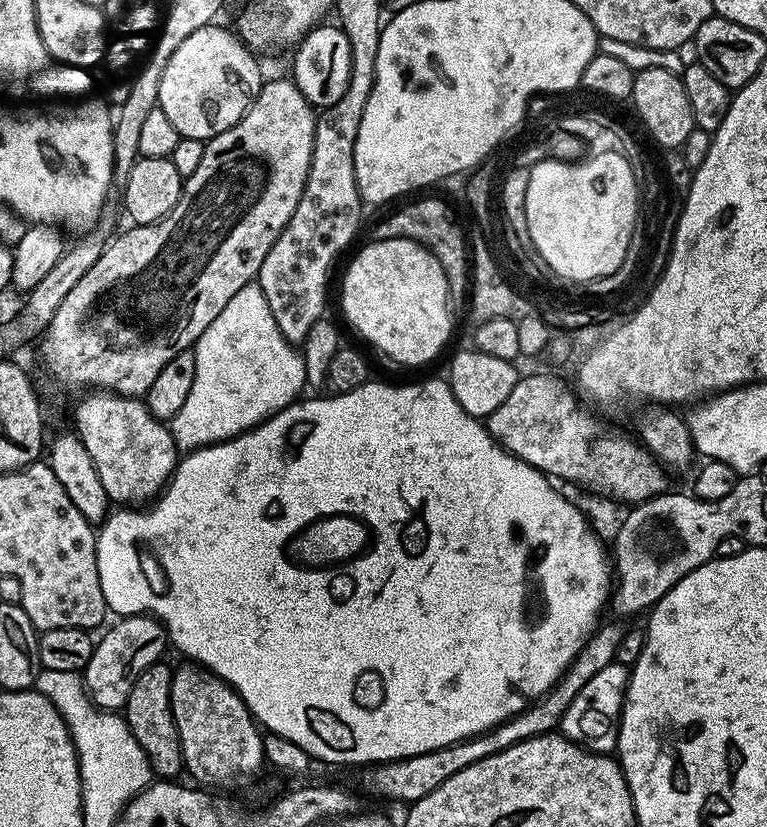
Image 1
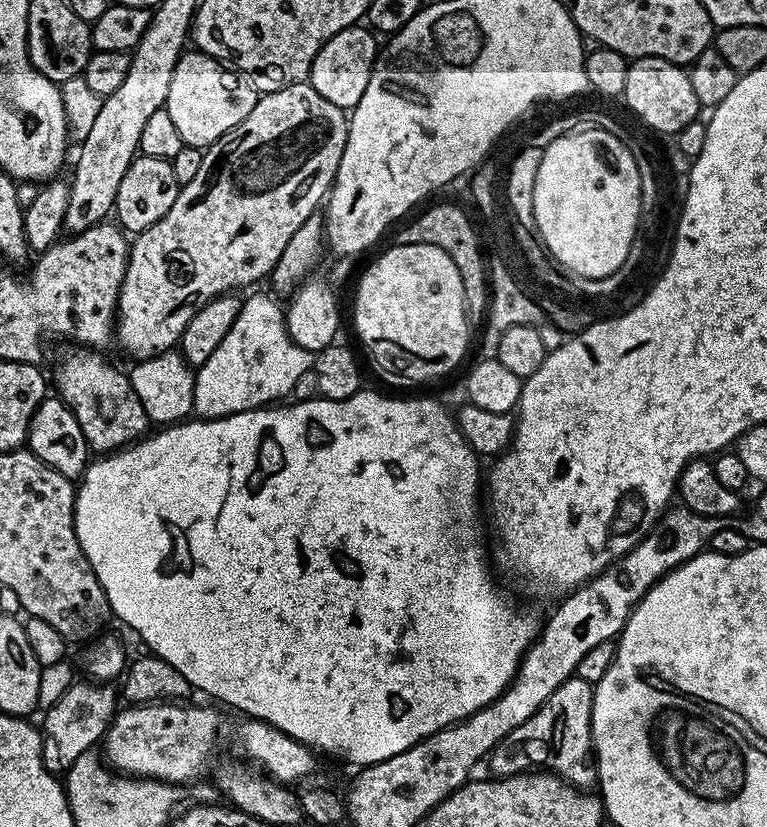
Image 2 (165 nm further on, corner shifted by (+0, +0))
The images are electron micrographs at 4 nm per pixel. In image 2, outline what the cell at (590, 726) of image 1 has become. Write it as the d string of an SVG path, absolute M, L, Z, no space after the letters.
M577 675L562 682L562 686L550 694L548 701L534 715L526 718L522 726L492 749L486 760L486 764L492 767L491 775L496 778L516 776L533 766L543 766L575 788L591 789L598 780L592 742L593 706L594 685Z

